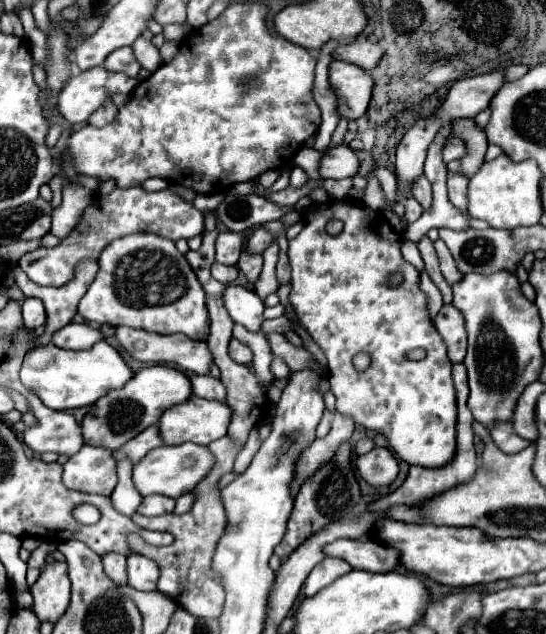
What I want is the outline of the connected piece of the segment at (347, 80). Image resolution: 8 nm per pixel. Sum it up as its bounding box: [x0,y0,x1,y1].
[329,61,375,119]

